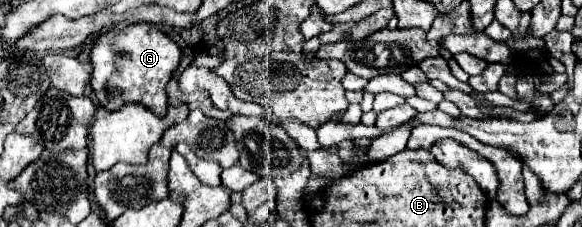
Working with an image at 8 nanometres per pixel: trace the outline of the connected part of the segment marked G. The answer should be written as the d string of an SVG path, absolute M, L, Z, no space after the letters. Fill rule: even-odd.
M135 23L135 25L125 25L125 27L113 27L107 33L99 35L97 41L93 43L93 49L91 49L91 65L93 65L91 87L93 87L101 107L105 107L107 111L117 111L125 103L141 103L147 109L151 109L157 117L161 117L167 113L167 107L169 107L165 85L169 83L173 71L177 69L179 59L181 59L181 51L179 51L177 43L151 23Z

